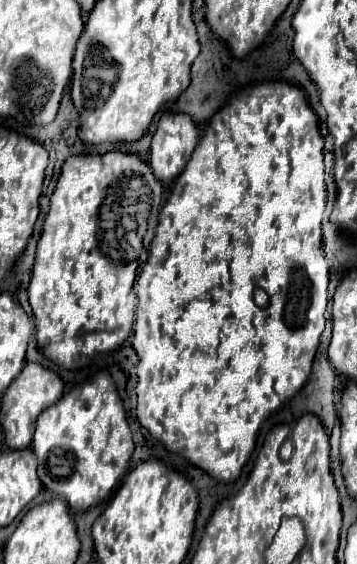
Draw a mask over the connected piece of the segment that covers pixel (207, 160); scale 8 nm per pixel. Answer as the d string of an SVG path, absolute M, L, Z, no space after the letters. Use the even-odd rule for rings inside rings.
M268 81L246 91L240 91L230 97L230 101L208 121L204 135L190 157L182 175L174 181L172 193L166 199L156 235L152 241L150 257L144 263L140 277L136 281L138 307L136 323L132 335L132 347L138 353L138 421L144 425L154 439L158 439L168 451L184 455L188 463L204 469L210 477L222 483L234 483L242 467L246 465L258 437L262 421L292 399L308 381L314 355L318 351L320 335L324 331L324 311L326 311L326 291L328 291L328 261L322 251L322 213L326 205L324 189L324 139L318 129L318 117L308 105L306 93L300 87L294 87L284 81ZM260 287L268 295L264 307L256 305L254 289Z

